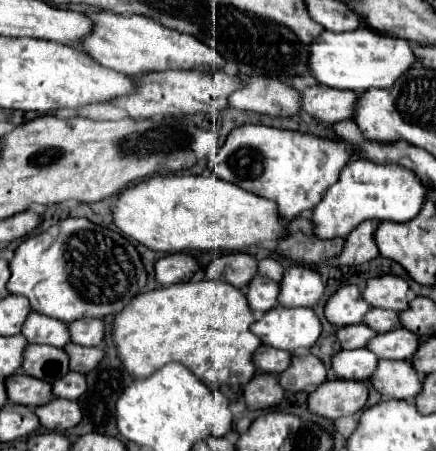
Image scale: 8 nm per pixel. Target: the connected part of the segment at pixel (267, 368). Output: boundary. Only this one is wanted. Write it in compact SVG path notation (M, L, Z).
M260 346L258 354L254 354L254 364L262 372L282 374L290 366L292 356L294 354L288 352L288 350L278 350L278 348L272 348L272 346Z

